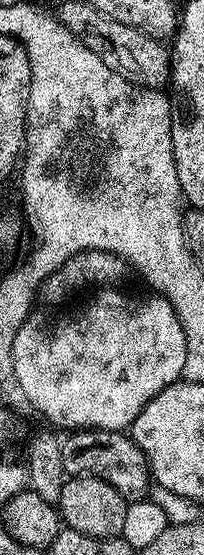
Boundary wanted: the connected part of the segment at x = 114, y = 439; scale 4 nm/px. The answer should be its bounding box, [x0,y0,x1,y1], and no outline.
[62,429,152,501]

